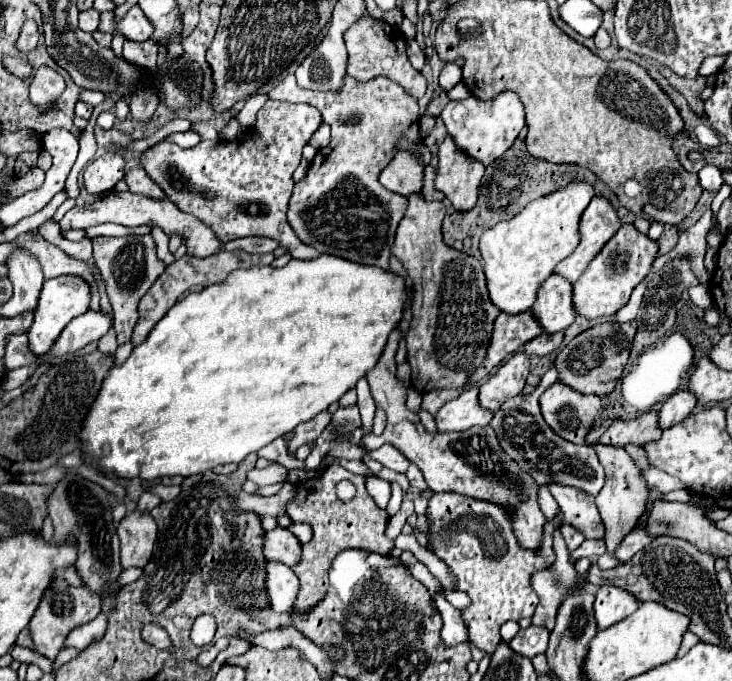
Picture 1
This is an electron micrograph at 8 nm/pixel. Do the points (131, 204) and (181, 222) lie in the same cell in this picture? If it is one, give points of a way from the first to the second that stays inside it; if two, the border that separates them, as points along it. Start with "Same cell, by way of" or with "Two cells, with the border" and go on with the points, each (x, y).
Same cell, by way of (156, 212)

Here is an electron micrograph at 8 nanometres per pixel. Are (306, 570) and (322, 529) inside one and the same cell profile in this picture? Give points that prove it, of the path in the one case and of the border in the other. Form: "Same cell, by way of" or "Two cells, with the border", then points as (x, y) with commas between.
Same cell, by way of (321, 553)

